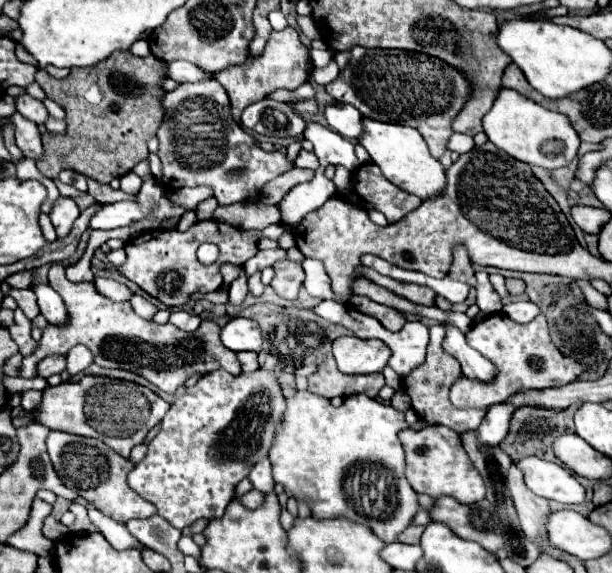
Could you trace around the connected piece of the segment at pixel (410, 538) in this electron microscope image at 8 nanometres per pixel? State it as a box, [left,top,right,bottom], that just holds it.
[397,526,423,544]

